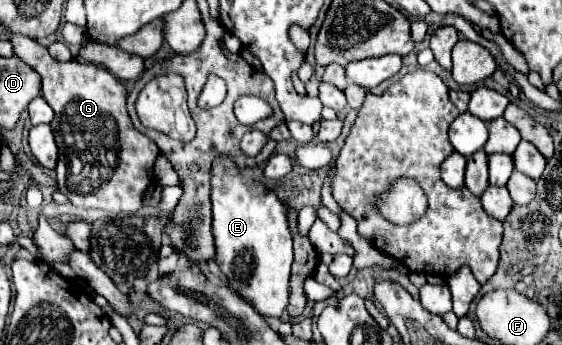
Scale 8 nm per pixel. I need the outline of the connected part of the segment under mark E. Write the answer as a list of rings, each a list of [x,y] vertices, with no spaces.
[[[218,158],[212,168],[212,212],[214,212],[212,234],[216,244],[216,264],[226,274],[228,284],[256,312],[262,312],[262,316],[280,318],[288,306],[288,294],[290,294],[288,282],[293,262],[293,238],[288,230],[286,208],[272,190],[264,188],[264,184],[242,178],[230,160]]]

